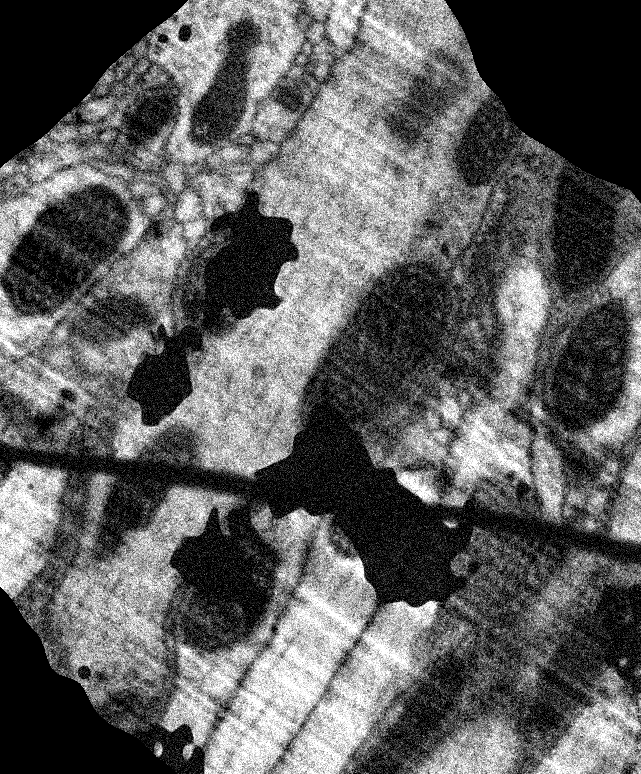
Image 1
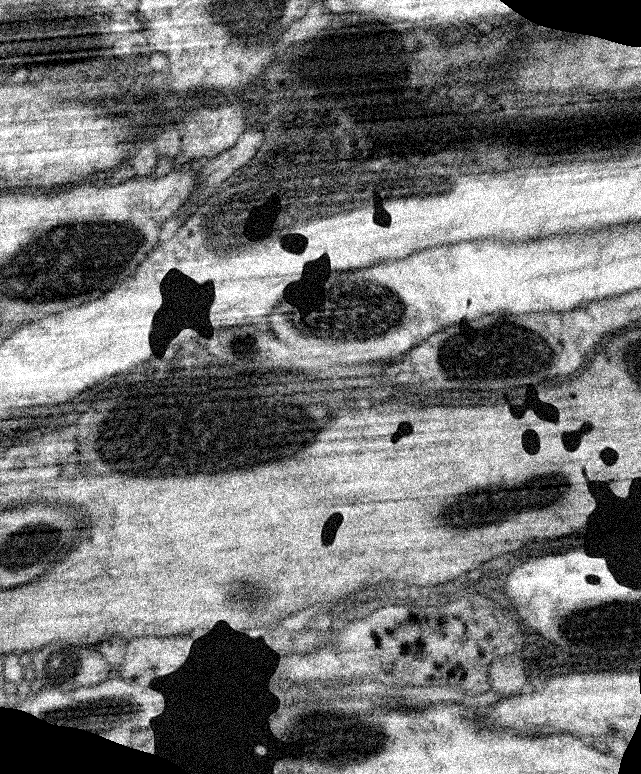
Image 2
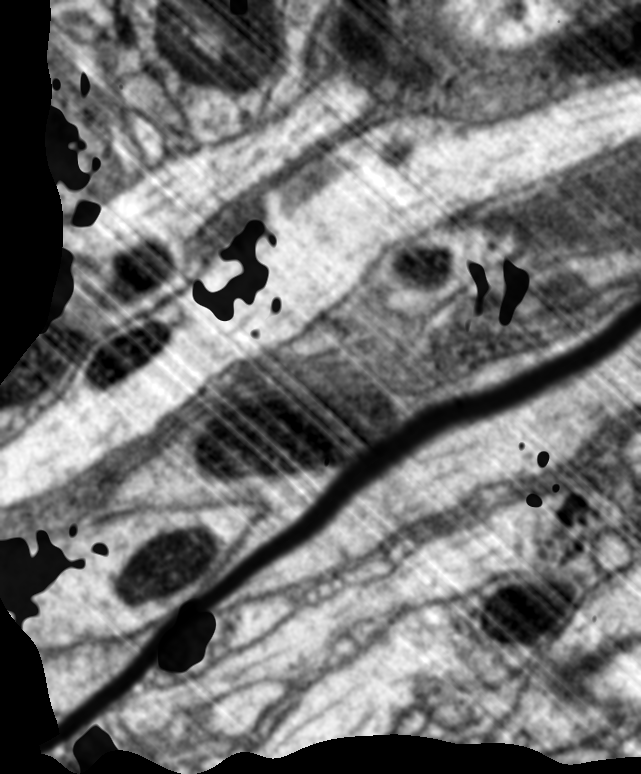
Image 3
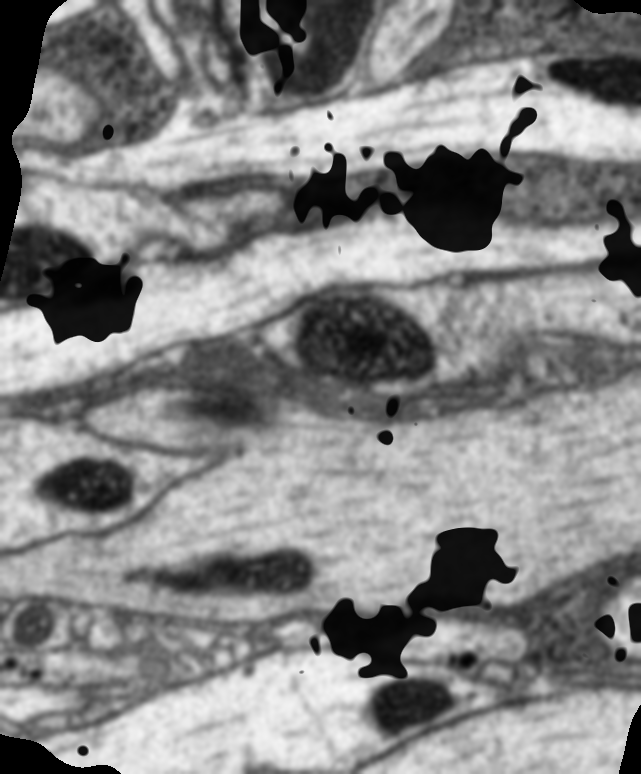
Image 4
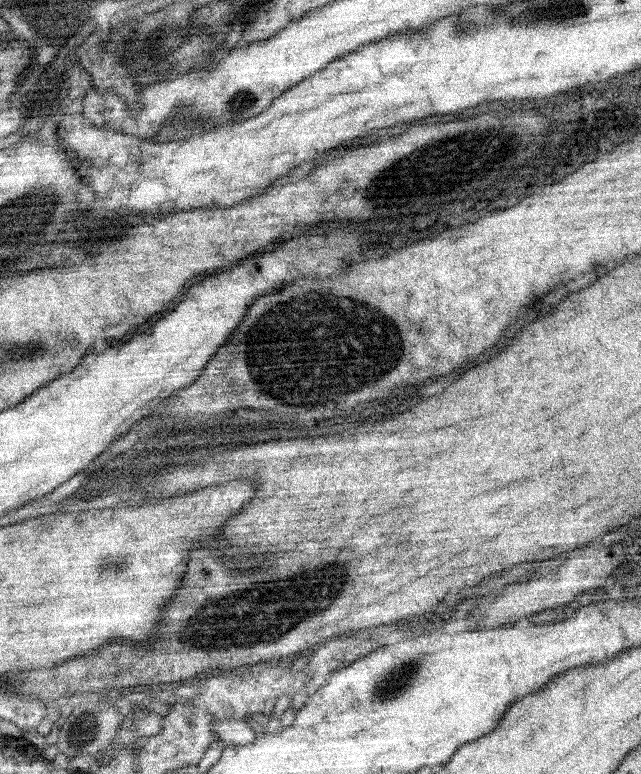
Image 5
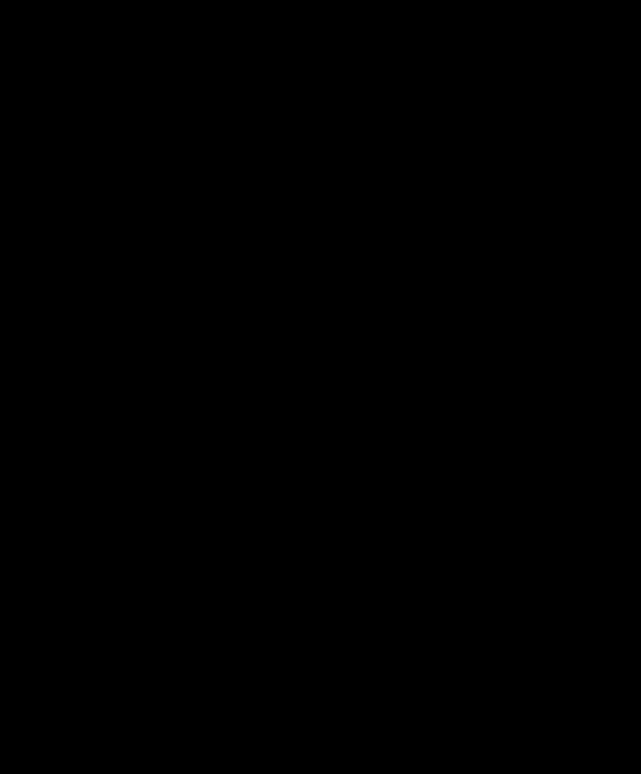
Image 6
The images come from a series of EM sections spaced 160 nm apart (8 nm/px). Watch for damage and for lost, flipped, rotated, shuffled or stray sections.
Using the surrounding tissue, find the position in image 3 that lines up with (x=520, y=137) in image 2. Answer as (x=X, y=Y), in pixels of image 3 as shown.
(x=529, y=65)

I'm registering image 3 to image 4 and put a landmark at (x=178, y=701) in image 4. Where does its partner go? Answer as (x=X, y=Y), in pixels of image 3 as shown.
(x=316, y=676)

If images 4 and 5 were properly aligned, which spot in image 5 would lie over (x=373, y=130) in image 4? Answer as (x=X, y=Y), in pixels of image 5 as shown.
(x=267, y=146)

